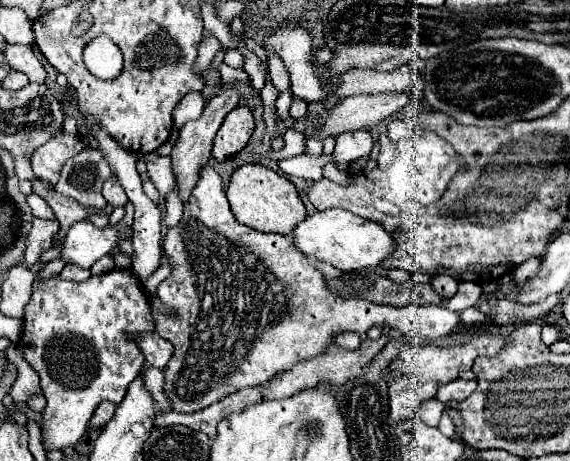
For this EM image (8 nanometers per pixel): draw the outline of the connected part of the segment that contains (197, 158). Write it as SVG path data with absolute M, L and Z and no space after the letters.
M237 86L227 88L225 92L221 92L219 96L211 98L211 100L207 102L207 106L205 106L201 118L191 120L191 122L187 122L187 124L181 128L181 134L179 134L177 142L175 142L173 152L171 152L171 164L173 164L173 172L175 172L175 176L177 176L177 184L179 184L179 198L181 198L183 202L189 200L191 190L195 188L195 184L197 184L197 180L199 180L201 168L203 168L203 166L209 162L209 158L211 158L213 138L215 138L215 134L217 134L217 130L219 130L223 118L239 104L239 98L241 98L241 92L237 90Z

